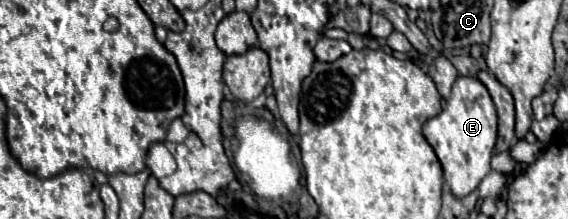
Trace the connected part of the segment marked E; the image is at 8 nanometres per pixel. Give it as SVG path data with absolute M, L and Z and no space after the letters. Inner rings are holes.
M460 76L452 86L446 110L424 124L424 136L442 164L444 180L452 194L464 198L474 192L482 178L492 170L490 158L496 144L496 108L486 86L476 78Z

